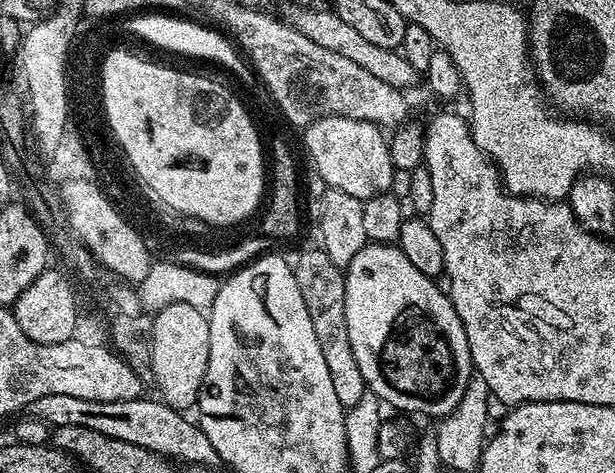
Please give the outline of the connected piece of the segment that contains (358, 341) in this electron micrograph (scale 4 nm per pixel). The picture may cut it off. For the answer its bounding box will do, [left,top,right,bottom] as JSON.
[344,243,474,419]

